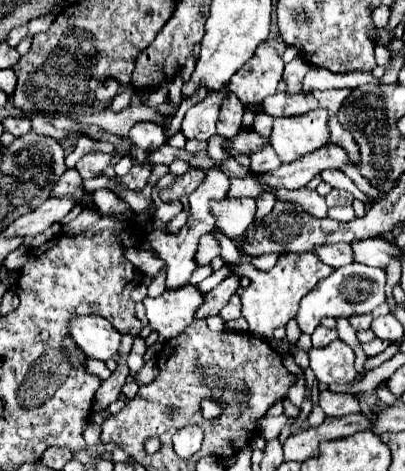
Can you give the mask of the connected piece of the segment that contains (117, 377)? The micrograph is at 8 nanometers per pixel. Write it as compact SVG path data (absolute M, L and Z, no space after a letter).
M123 335L123 341L121 341L121 349L119 349L119 357L117 357L117 369L111 373L109 379L105 379L101 383L101 389L97 389L97 395L95 395L95 405L93 409L95 411L101 411L105 409L109 403L113 403L115 399L121 397L121 387L129 375L129 367L127 367L127 355L131 351L131 345L133 345L133 335Z

